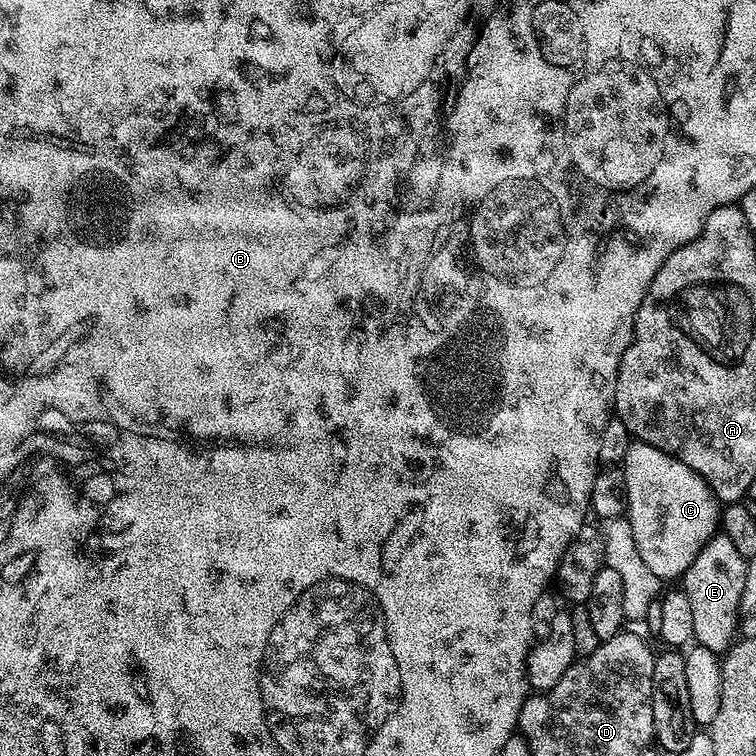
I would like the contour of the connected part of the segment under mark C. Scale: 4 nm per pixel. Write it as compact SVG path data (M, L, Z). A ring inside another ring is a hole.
M632 442L622 463L628 495L627 520L647 569L661 582L683 577L700 547L715 535L721 505L704 480L686 462L649 444Z

